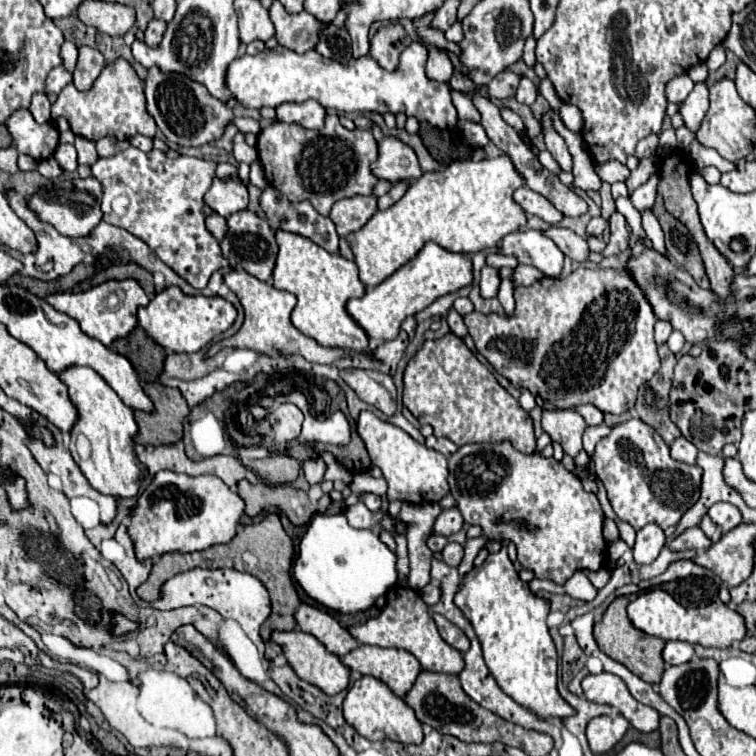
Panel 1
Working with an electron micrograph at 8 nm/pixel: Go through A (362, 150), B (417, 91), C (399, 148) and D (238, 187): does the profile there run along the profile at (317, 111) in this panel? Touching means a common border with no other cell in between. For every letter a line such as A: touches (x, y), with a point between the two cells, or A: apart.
A: touches (302, 125)
B: touches (304, 101)
C: apart
D: apart

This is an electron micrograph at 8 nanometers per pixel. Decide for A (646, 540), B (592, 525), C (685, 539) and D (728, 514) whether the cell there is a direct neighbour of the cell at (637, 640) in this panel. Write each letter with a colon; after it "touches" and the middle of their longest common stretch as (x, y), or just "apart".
A: apart
B: apart
C: apart
D: apart

